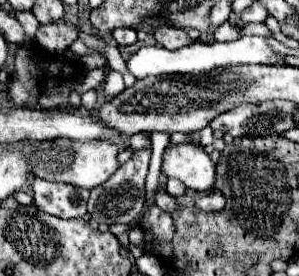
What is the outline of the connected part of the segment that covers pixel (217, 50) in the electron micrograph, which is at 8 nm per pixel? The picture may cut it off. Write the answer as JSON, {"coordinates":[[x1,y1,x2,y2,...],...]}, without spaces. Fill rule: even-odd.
{"coordinates":[[243,37,237,41,229,41,229,43,213,43,213,45,203,45,201,41,191,43,183,49,177,51,169,51,161,45,153,45,153,47,141,47,127,63,129,71,133,73,135,79,143,79,149,75,161,75,161,73,191,73,191,75,199,75,199,73,209,73,215,67,225,67,225,65,241,65,241,63,271,63,271,65,283,65,281,59,275,57,273,49,267,45,265,37]]}

